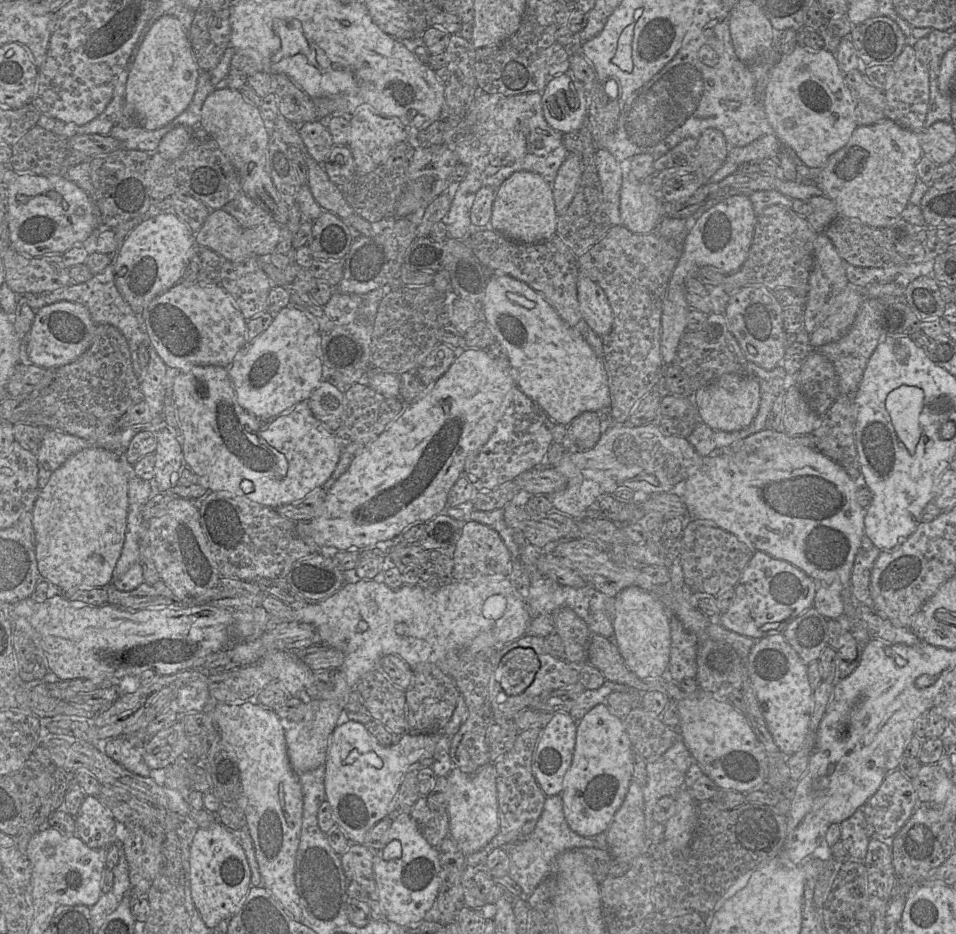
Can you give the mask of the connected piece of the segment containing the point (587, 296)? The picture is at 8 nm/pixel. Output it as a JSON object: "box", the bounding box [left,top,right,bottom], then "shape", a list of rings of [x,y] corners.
{"box":[577,274,613,337],"shape":[[[579,274],[577,295],[583,318],[600,337],[607,336],[613,327],[613,311],[603,289],[590,278]]]}

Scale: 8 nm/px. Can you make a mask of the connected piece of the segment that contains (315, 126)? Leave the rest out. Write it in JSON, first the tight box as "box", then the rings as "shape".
{"box":[299,119,334,164],"shape":[[[317,119],[299,125],[299,133],[309,155],[319,164],[323,164],[334,146],[326,121]]]}

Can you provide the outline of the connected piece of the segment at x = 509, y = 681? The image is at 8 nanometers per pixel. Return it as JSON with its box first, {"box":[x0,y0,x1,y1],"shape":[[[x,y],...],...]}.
{"box":[495,648,539,696],"shape":[[[514,648],[507,652],[495,669],[495,679],[508,696],[521,694],[532,682],[539,661],[529,648]]]}

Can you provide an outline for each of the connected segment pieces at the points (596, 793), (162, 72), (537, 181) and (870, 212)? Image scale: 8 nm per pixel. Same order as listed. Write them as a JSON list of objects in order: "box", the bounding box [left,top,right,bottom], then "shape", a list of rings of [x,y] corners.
[{"box":[561,703,633,837],"shape":[[[605,703],[593,707],[577,722],[573,759],[565,775],[561,793],[564,816],[574,832],[581,836],[593,837],[607,830],[633,780],[631,754],[632,747],[623,720],[613,714]]]},{"box":[125,15,200,130],"shape":[[[172,15],[160,17],[140,45],[126,84],[125,102],[138,126],[156,130],[179,116],[191,103],[200,68],[190,45],[189,34]]]},{"box":[490,171,557,244],"shape":[[[529,171],[515,172],[497,189],[490,220],[493,230],[516,242],[534,244],[554,237],[557,221],[552,184],[540,174]]]},{"box":[816,118,923,227],"shape":[[[884,118],[868,126],[858,126],[847,144],[833,153],[825,166],[816,172],[816,183],[825,196],[834,201],[839,215],[859,219],[872,227],[886,227],[902,217],[918,180],[917,164],[923,156],[920,133],[915,133],[898,123]]]}]

